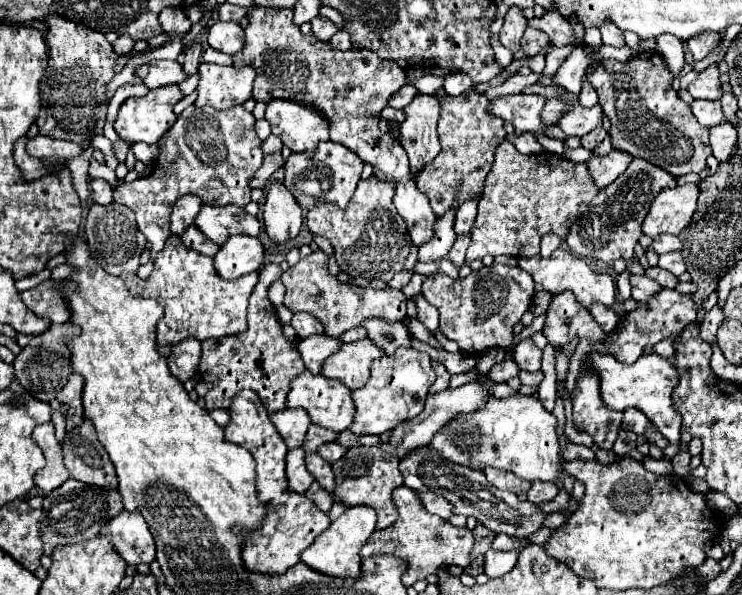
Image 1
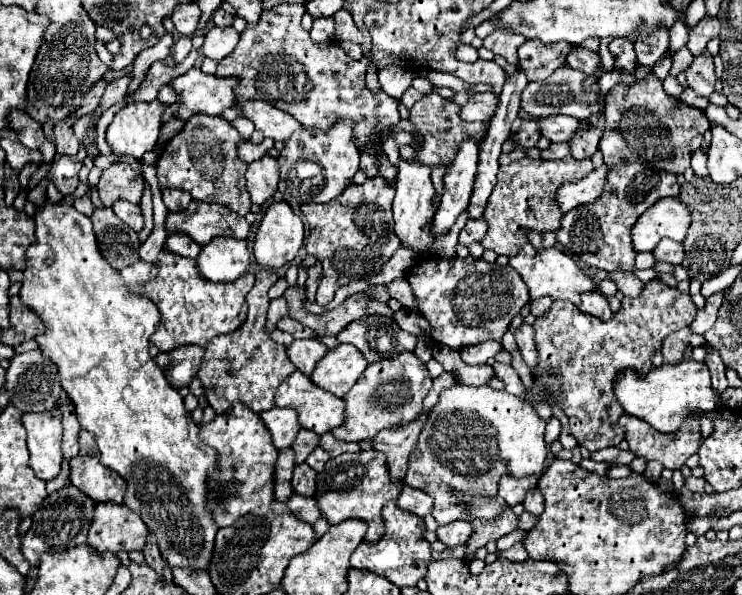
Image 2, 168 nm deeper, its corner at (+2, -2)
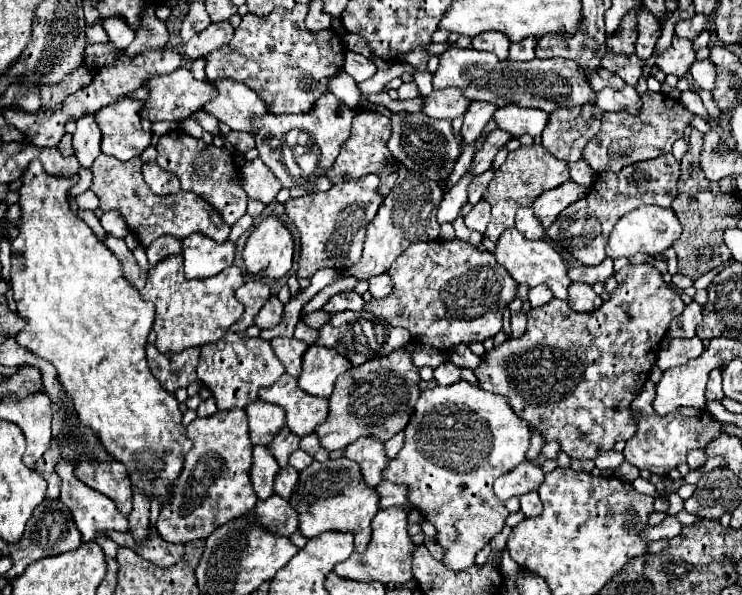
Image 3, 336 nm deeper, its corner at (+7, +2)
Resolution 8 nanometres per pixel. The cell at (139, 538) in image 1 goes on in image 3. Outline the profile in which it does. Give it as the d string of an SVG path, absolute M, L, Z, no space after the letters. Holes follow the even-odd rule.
M62 461L56 465L56 475L62 479L62 487L60 487L60 501L70 509L72 519L76 523L76 527L82 533L82 541L90 543L92 539L104 535L104 531L128 531L128 516L120 513L115 503L108 499L105 495L92 491L90 487L86 487L76 475L74 475L74 461ZM88 493L92 493L92 497L88 499Z

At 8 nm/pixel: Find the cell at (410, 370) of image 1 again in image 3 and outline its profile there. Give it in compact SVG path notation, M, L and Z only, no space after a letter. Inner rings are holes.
M396 349L386 357L370 359L348 369L342 377L338 377L334 393L328 397L326 421L314 429L320 445L326 451L336 451L354 443L358 437L376 437L386 443L406 427L420 395L418 383L418 367L414 367L406 349Z

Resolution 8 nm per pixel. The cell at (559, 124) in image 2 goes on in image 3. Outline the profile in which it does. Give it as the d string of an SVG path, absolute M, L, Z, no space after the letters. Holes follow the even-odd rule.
M504 105L504 107L496 109L492 119L498 129L502 129L514 137L520 137L524 133L536 137L546 127L548 115L542 113L540 109L524 109L518 105Z

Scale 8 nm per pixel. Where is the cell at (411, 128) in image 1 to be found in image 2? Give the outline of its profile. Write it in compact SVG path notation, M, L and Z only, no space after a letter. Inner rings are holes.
M399 161L399 175L397 175L397 195L393 199L393 219L395 219L395 233L399 235L403 247L411 247L413 251L423 251L431 247L431 217L435 209L431 199L435 197L435 189L431 183L431 167L419 161Z

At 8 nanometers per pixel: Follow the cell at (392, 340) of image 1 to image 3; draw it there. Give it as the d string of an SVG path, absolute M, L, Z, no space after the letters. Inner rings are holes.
M342 311L328 319L326 325L318 329L318 339L314 345L322 345L328 349L334 349L338 355L346 357L352 365L362 365L374 357L384 357L394 349L402 349L410 341L410 333L402 327L390 327L380 317L374 317L372 313L354 313L354 311Z

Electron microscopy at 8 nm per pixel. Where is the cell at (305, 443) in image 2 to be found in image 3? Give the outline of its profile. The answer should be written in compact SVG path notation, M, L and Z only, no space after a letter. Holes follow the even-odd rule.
M282 427L266 447L272 451L278 465L286 467L288 465L288 455L298 449L298 441L300 441L300 437L294 437L294 433L290 433L290 431L286 431L286 427Z

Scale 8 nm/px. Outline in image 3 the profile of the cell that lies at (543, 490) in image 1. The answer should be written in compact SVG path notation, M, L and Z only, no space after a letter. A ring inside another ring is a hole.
M536 491L520 497L520 511L526 517L534 517L534 515L540 515L542 513L542 501L540 501L540 497L538 497Z

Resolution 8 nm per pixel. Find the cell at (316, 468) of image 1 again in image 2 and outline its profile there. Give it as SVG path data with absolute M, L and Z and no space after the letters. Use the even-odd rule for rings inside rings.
M305 463L297 465L295 471L293 471L293 487L295 487L295 493L307 495L307 497L315 497L317 473Z

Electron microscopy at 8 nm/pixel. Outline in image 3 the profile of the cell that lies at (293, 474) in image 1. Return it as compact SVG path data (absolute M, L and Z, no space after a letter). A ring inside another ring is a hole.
M254 447L250 481L258 499L268 499L274 493L272 485L278 469L278 463L270 457L270 451L266 447Z

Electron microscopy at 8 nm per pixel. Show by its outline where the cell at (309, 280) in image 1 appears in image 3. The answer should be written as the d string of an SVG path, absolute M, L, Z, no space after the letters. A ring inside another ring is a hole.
M314 311L314 313L302 317L302 321L304 321L308 327L314 327L314 329L320 329L328 319L330 319L330 315L328 315L326 311Z

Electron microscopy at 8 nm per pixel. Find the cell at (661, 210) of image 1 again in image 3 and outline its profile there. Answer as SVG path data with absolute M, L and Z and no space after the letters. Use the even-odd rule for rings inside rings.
M646 205L646 207L638 207L630 213L626 213L626 217L622 217L608 239L606 245L606 255L610 259L616 257L630 257L636 253L646 253L646 255L660 255L662 251L666 251L668 247L672 247L672 243L680 237L682 227L674 215L674 211L670 207L654 207L654 205Z

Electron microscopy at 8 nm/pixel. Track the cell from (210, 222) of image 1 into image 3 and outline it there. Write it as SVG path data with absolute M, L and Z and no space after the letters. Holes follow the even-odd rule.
M102 153L96 157L92 165L92 173L94 173L94 181L90 189L98 195L100 209L120 211L130 231L136 235L136 239L140 239L142 247L148 247L154 239L162 235L172 235L176 239L182 239L192 233L202 233L218 243L224 243L230 235L230 227L222 223L222 217L218 217L214 207L208 205L202 197L188 191L178 191L168 197L154 195L142 177L140 157L134 157L130 161L118 161Z

